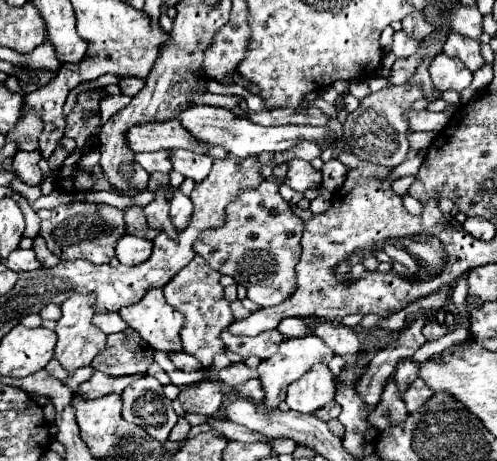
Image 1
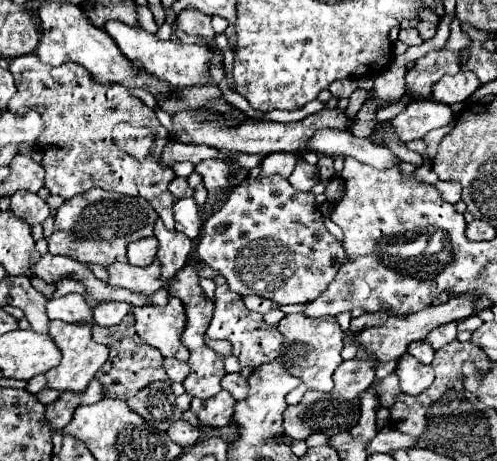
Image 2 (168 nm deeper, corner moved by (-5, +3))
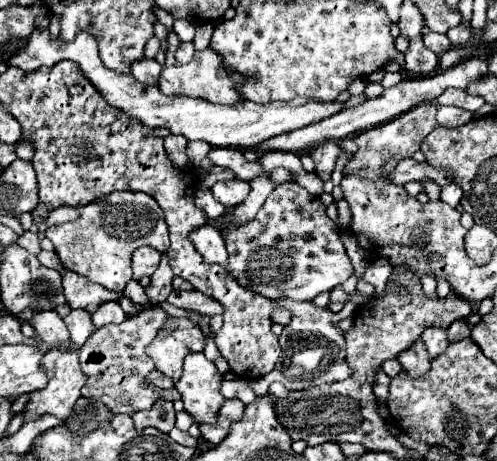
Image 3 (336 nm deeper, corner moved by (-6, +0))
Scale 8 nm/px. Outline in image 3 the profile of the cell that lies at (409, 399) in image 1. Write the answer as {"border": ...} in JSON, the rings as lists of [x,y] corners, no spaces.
{"border":[[[416,340],[408,350],[400,352],[398,362],[402,364],[404,370],[408,370],[408,374],[412,378],[424,376],[428,372],[428,366],[430,366],[430,358],[428,358],[428,352],[424,350],[424,342]]]}

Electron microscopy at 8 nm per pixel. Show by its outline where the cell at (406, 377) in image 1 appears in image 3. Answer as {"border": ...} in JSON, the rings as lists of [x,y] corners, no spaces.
{"border":[[[428,328],[428,330],[424,330],[422,340],[424,340],[424,344],[426,344],[426,348],[428,348],[428,352],[430,352],[432,358],[436,354],[442,354],[446,350],[446,346],[450,344],[446,328],[444,330],[440,330],[440,328]]]}

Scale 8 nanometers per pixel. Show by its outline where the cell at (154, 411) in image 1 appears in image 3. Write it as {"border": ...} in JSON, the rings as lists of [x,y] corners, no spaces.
{"border":[[[160,400],[150,410],[136,412],[132,418],[134,418],[134,426],[138,430],[152,426],[152,428],[158,428],[160,432],[170,432],[174,428],[174,422],[176,422],[176,412],[172,408],[172,402]]]}

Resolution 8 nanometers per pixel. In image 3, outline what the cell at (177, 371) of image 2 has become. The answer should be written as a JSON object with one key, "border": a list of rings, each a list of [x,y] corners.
{"border":[[[152,370],[152,372],[148,374],[148,380],[144,380],[144,386],[148,386],[148,384],[152,384],[152,386],[156,386],[156,388],[174,388],[174,382],[172,382],[168,376],[160,374],[158,370]]]}

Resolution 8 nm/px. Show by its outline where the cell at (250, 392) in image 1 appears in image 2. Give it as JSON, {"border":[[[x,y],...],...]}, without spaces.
{"border":[[[229,373],[229,375],[225,375],[223,381],[221,381],[221,387],[223,387],[225,391],[229,391],[235,401],[245,401],[247,395],[249,395],[249,383],[247,383],[247,379],[245,379],[243,375],[239,375],[239,373]]]}

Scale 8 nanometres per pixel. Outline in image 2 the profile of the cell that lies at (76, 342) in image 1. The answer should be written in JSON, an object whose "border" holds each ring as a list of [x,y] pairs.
{"border":[[[51,321],[49,325],[49,335],[53,337],[55,345],[61,349],[61,363],[57,367],[53,367],[51,371],[45,373],[45,377],[49,379],[47,387],[51,389],[61,389],[61,391],[83,391],[87,387],[87,383],[95,377],[97,369],[107,361],[109,349],[101,343],[93,341],[93,323],[61,323],[61,321]]]}

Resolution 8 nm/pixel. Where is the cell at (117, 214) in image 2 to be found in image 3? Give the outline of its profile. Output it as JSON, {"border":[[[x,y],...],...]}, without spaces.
{"border":[[[112,192],[98,202],[78,208],[80,218],[66,226],[50,226],[46,236],[56,246],[56,254],[64,268],[84,274],[88,280],[108,288],[108,290],[124,290],[124,286],[132,280],[130,258],[132,252],[140,246],[160,248],[166,252],[170,246],[168,224],[164,220],[164,212],[158,202],[144,192]]]}

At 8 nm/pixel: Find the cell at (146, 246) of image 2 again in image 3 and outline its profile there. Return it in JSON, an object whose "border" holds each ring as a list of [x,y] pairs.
{"border":[[[142,246],[132,254],[132,270],[134,270],[132,278],[138,282],[142,276],[152,276],[160,260],[162,260],[162,254],[158,250],[150,246]]]}

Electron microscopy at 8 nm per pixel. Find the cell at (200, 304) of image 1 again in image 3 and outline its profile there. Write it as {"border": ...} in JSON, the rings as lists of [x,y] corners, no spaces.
{"border":[[[202,352],[186,356],[176,390],[182,394],[184,410],[194,418],[194,424],[216,424],[220,406],[226,400],[220,394],[220,384],[222,374]]]}

